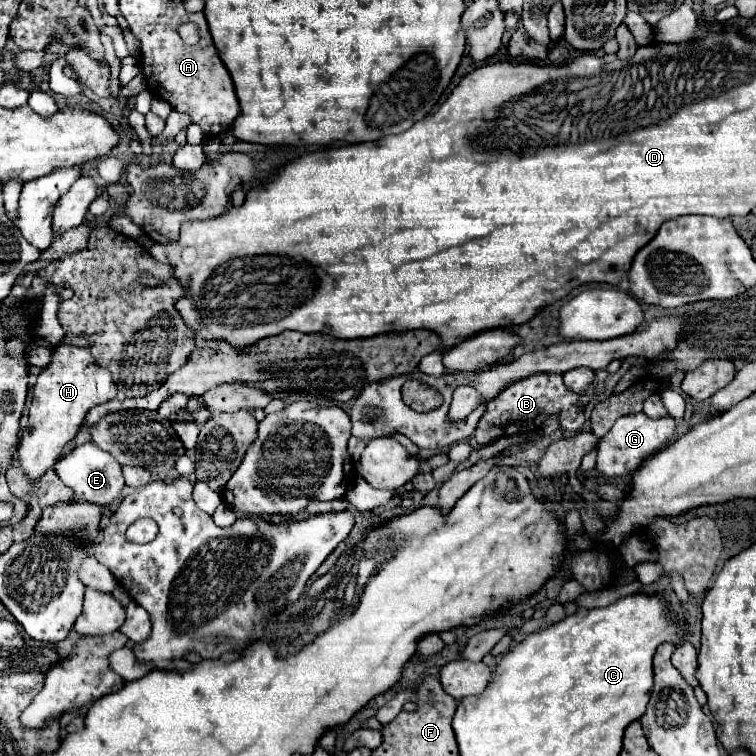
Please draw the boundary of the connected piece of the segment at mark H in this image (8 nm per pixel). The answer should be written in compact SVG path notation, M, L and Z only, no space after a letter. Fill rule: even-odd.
M65 343L57 345L53 349L51 363L39 373L33 387L29 425L17 449L17 461L29 479L37 479L41 473L53 467L73 439L73 433L77 433L87 411L95 405L115 399L115 395L117 385L111 381L111 373L93 361L93 355L87 347L73 347Z

